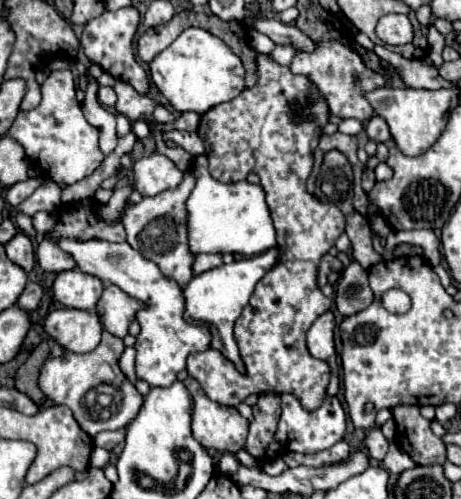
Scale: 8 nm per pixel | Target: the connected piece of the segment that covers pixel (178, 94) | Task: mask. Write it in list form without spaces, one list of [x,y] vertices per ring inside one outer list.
[[[190,27],[152,59],[150,79],[168,99],[174,111],[194,111],[204,115],[210,107],[234,99],[244,89],[244,67],[230,47],[224,45],[224,41],[204,29]]]

